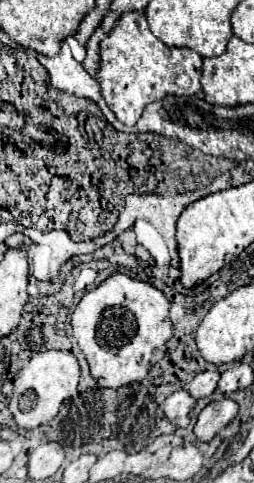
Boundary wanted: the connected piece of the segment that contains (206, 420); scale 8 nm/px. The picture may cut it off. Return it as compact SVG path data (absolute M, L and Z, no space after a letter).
M232 398L210 402L200 414L194 426L194 434L202 442L210 442L220 428L224 428L238 414L238 404Z

